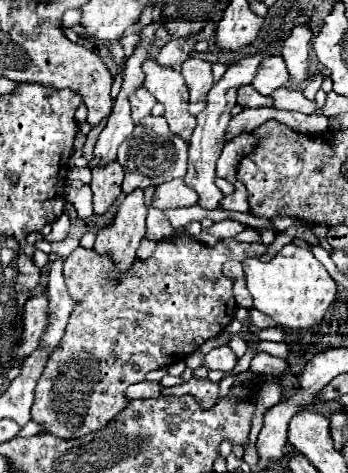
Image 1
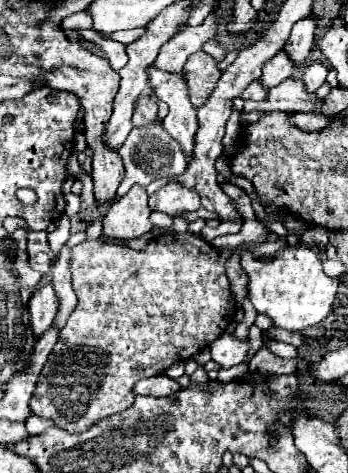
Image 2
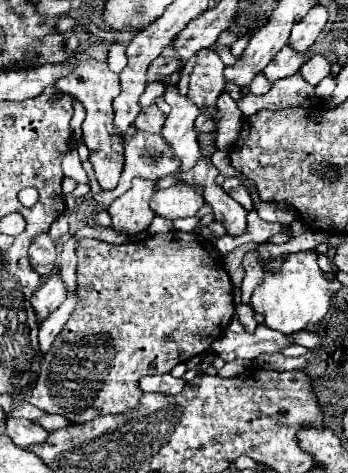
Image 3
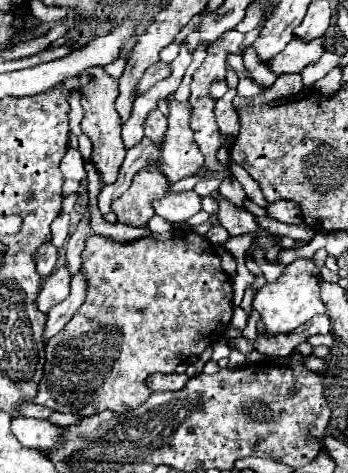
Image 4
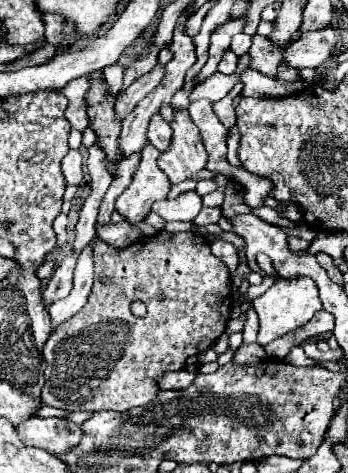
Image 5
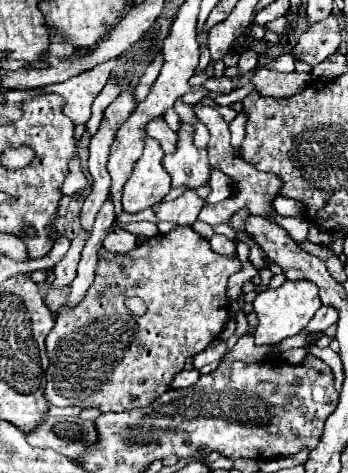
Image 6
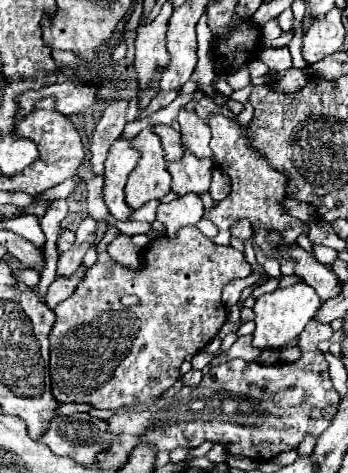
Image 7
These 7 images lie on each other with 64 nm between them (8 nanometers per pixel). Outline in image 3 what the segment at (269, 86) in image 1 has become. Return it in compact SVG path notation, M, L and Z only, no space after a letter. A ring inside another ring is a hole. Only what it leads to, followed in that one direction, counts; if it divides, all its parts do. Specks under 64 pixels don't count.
M288 46L284 50L280 50L272 60L270 64L264 68L264 76L268 78L270 84L274 84L276 80L280 78L286 78L286 76L292 76L296 72L300 72L302 64L310 58L310 52L306 52L304 56L296 56L296 52L292 52Z

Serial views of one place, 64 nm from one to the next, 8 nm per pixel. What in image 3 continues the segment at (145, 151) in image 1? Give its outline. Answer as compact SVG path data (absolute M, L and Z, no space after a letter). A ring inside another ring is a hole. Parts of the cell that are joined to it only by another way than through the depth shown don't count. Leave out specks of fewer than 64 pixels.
M138 130L136 134L132 134L128 140L124 140L124 172L122 178L118 182L118 186L112 192L98 192L96 196L92 196L98 204L102 204L104 208L108 208L108 204L112 200L116 200L118 196L122 196L130 186L134 178L146 178L146 180L158 180L164 178L168 174L174 174L180 170L180 160L174 156L172 148L168 146L168 142L164 140L162 134L152 134L152 132L144 132Z

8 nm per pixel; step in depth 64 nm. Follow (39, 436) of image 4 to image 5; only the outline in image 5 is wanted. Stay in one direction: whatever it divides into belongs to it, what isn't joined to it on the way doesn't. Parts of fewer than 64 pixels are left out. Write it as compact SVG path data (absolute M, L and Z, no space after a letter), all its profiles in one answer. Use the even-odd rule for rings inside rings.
M32 418L14 426L26 446L42 448L52 454L64 454L82 438L78 424L64 418Z

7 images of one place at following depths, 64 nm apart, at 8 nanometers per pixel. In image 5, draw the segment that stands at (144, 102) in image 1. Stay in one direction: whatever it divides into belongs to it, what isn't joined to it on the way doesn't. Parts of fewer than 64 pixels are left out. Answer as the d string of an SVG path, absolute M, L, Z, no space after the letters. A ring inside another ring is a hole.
M158 114L158 116L152 116L150 124L148 124L148 142L158 148L160 152L168 150L168 144L170 144L170 136L172 136L172 130L170 130L170 124Z

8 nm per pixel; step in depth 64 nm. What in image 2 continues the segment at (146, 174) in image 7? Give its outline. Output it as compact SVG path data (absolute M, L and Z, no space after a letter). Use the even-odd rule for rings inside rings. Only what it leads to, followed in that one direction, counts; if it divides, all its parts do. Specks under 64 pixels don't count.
M132 186L130 192L122 198L116 198L102 220L102 242L126 242L132 238L140 238L142 234L152 230L148 220L150 216L148 196L142 186Z

